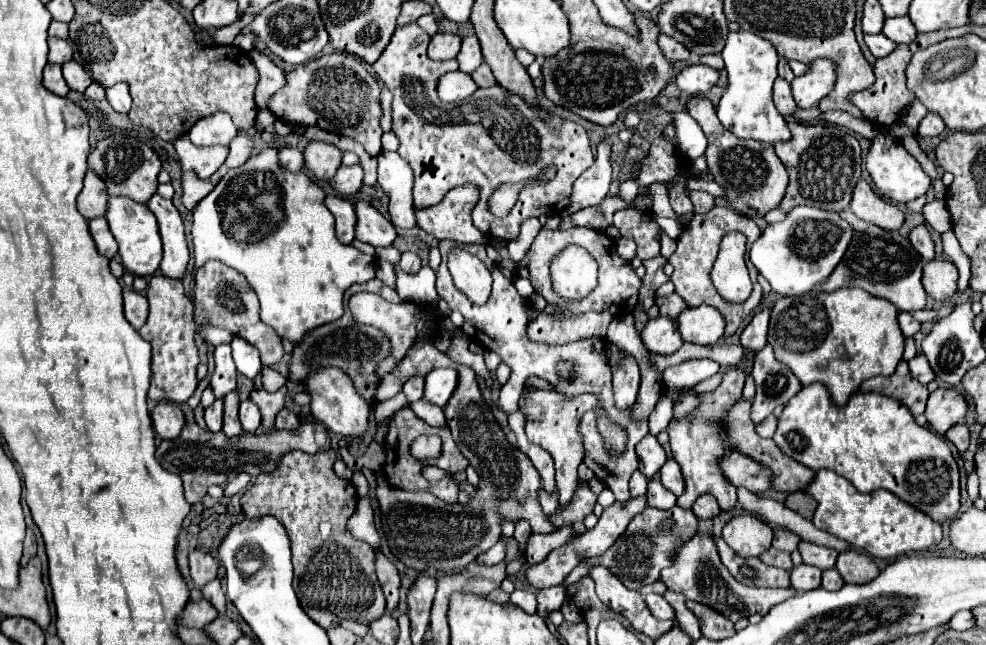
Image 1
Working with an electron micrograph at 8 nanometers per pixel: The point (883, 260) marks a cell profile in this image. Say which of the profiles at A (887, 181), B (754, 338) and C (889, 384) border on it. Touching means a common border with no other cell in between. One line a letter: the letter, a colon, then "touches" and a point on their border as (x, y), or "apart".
A: apart
B: apart
C: apart

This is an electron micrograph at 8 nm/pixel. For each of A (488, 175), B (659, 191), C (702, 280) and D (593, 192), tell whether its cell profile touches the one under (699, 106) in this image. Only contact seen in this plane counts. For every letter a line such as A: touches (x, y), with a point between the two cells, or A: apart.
A: apart
B: apart
C: touches (740, 213)
D: apart

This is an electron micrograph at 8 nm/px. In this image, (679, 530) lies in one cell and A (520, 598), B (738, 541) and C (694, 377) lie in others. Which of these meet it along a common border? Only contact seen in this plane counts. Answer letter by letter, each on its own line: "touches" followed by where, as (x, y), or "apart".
A: touches (537, 603)
B: apart
C: apart

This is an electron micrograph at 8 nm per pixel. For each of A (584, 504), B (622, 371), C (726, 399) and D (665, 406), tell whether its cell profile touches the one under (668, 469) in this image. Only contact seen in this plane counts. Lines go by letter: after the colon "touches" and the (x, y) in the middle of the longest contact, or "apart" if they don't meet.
A: apart
B: apart
C: touches (682, 476)
D: apart

